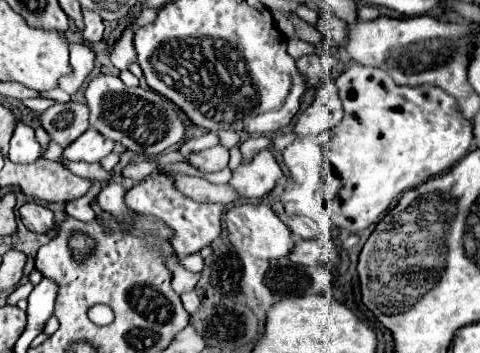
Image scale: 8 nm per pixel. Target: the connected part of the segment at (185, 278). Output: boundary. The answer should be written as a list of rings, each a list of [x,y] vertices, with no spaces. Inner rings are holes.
[[[171,258],[171,260],[167,262],[167,266],[169,266],[171,272],[173,272],[173,290],[175,290],[175,292],[181,294],[181,292],[187,292],[187,290],[193,290],[193,288],[195,288],[195,284],[197,284],[197,280],[199,280],[199,274],[193,274],[193,272],[183,270],[177,258]]]

